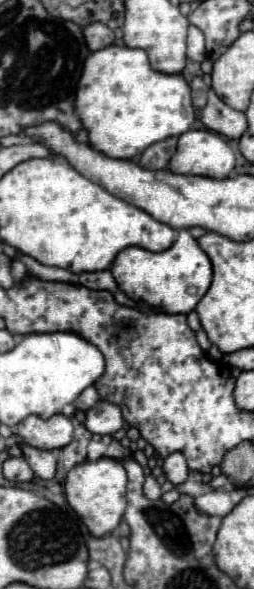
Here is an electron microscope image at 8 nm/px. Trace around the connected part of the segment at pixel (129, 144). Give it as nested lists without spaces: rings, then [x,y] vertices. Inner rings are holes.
[[[115,44],[89,54],[85,60],[75,110],[89,132],[89,144],[121,160],[137,160],[147,146],[169,136],[181,136],[195,122],[191,88],[183,74],[157,72],[151,68],[145,50]]]

